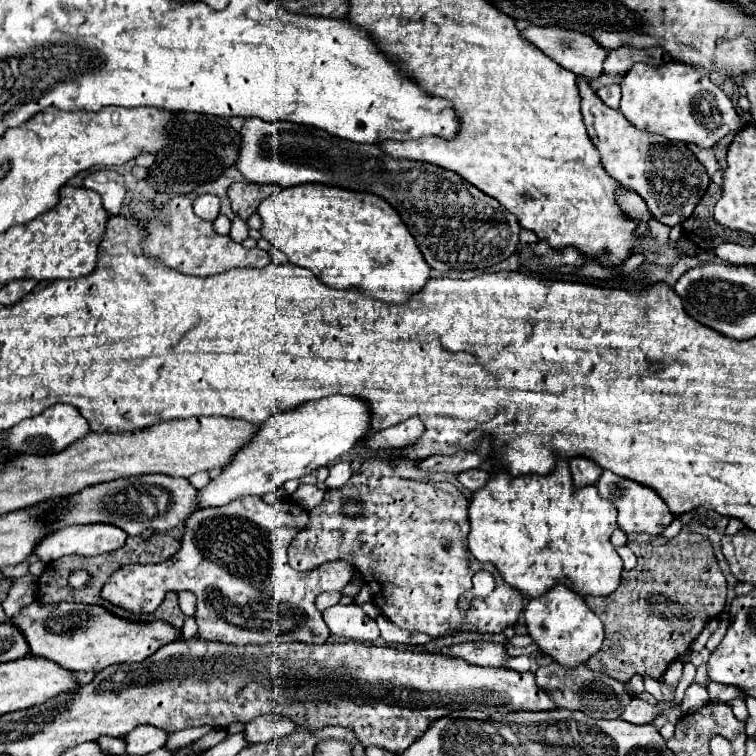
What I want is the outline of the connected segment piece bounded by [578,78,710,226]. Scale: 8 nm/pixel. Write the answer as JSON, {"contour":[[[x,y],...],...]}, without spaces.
{"contour":[[[578,78],[578,88],[582,96],[582,116],[588,136],[600,150],[606,172],[624,188],[634,190],[638,196],[642,196],[648,204],[648,210],[658,222],[666,226],[684,222],[694,212],[696,204],[710,184],[706,168],[696,160],[696,156],[684,142],[670,142],[662,136],[634,128],[622,116],[622,112],[612,110],[596,96],[588,80]]]}

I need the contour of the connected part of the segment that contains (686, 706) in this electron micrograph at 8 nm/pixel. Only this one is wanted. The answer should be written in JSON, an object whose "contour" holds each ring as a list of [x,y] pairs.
{"contour":[[[690,684],[684,694],[684,700],[680,704],[682,714],[696,712],[696,708],[700,708],[704,704],[708,704],[708,690],[702,684]]]}

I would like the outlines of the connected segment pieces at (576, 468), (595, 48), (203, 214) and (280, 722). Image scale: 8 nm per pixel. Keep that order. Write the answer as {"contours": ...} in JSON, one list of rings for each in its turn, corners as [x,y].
{"contours":[[[[572,458],[568,460],[568,464],[570,464],[570,472],[572,472],[572,480],[576,488],[596,484],[602,474],[602,468],[598,468],[596,462],[586,460],[586,458]]],[[[528,26],[526,30],[522,30],[522,36],[528,42],[532,42],[536,48],[540,48],[556,64],[574,72],[576,76],[580,74],[588,80],[598,80],[602,76],[602,70],[604,70],[602,62],[604,62],[608,50],[604,50],[592,36],[582,34],[582,32],[572,32],[566,28],[556,28],[556,26]]],[[[202,194],[194,200],[194,212],[204,220],[216,220],[220,214],[220,200],[214,194]]],[[[258,716],[244,724],[244,740],[248,744],[260,744],[260,742],[270,742],[278,736],[288,736],[292,734],[296,724],[286,718],[286,716]]]]}

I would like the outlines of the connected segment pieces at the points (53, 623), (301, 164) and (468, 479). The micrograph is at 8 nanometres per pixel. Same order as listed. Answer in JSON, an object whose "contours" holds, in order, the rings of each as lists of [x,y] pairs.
{"contours":[[[[32,602],[24,606],[18,614],[12,616],[12,622],[24,634],[30,654],[48,658],[68,670],[84,672],[84,670],[104,670],[112,664],[122,662],[142,662],[152,656],[160,646],[170,644],[180,638],[180,632],[166,622],[130,622],[112,616],[102,606],[88,604],[40,604]]],[[[246,120],[242,128],[238,170],[248,182],[278,184],[282,188],[320,182],[356,192],[368,192],[394,206],[414,236],[430,268],[446,270],[484,270],[516,252],[520,224],[494,198],[440,166],[392,158],[372,144],[356,144],[332,136],[320,128],[292,122]]],[[[466,470],[466,472],[462,472],[460,476],[458,476],[458,480],[460,480],[460,484],[464,486],[464,488],[468,488],[470,492],[474,492],[476,488],[482,488],[486,482],[488,482],[488,476],[490,476],[490,472],[484,472],[484,470]]]]}

